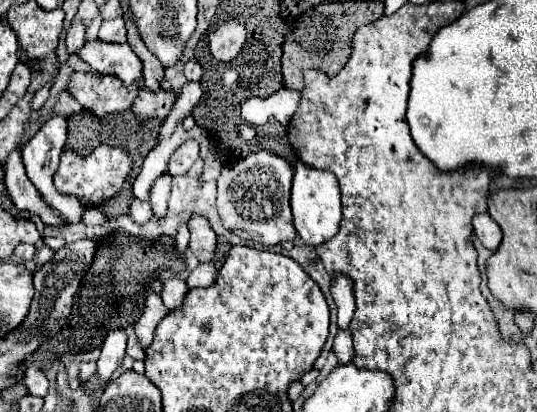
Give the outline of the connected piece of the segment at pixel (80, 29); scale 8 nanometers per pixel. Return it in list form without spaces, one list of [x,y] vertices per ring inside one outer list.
[[[75,21],[67,33],[67,51],[69,53],[75,53],[75,49],[81,49],[85,45],[85,33],[87,33],[87,27],[79,21]]]

